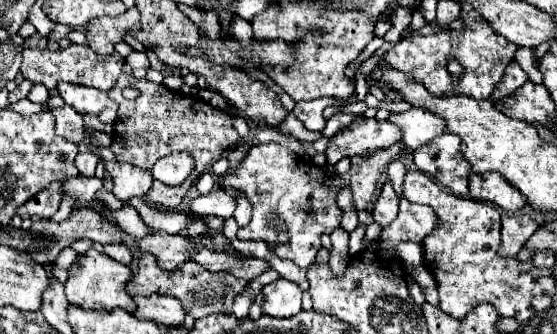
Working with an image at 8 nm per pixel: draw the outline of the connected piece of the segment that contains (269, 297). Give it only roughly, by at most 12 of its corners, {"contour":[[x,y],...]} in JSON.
{"contour":[[284,278],[264,286],[262,314],[288,318],[302,308],[302,290]]}

